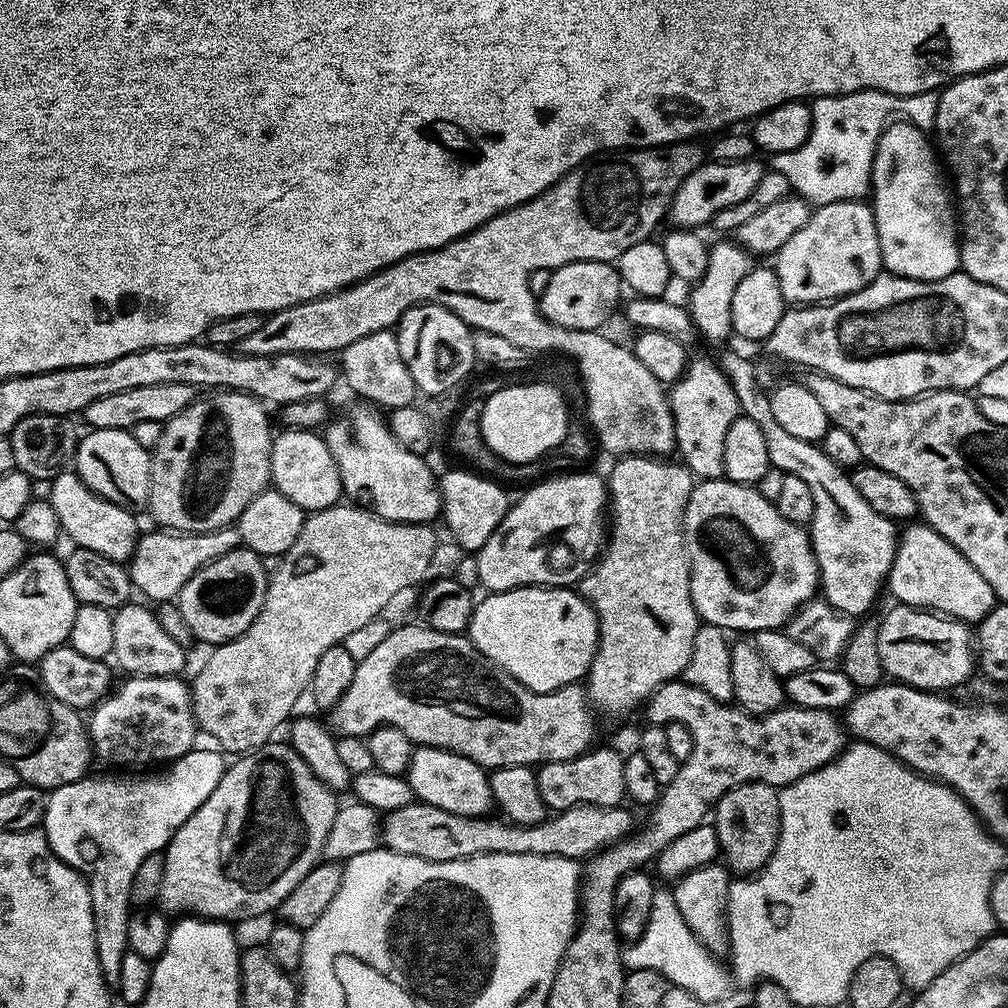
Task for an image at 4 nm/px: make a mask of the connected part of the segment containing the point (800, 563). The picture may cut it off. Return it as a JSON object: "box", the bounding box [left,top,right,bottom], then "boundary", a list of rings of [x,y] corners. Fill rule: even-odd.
{"box":[684,478,820,634],"boundary":[[[721,478],[719,480],[700,480],[693,487],[690,502],[686,502],[684,511],[684,547],[688,554],[688,569],[690,570],[690,590],[696,613],[705,624],[713,624],[725,630],[749,632],[755,634],[767,628],[783,629],[788,619],[804,605],[807,600],[817,595],[820,587],[820,571],[816,565],[816,555],[812,549],[812,537],[801,525],[782,518],[773,501],[762,498],[759,487],[750,484],[736,484],[734,481]]]}

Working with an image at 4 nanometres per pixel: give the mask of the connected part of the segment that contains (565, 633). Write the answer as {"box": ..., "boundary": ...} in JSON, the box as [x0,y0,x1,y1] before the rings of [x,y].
{"box":[466,586,600,692],"boundary":[[[521,586],[511,588],[509,592],[493,592],[485,595],[485,600],[475,605],[472,610],[472,621],[468,624],[466,633],[472,645],[475,646],[487,660],[497,664],[504,672],[510,673],[519,684],[525,684],[530,692],[553,692],[567,684],[574,684],[583,681],[588,675],[588,667],[592,665],[592,659],[596,653],[596,643],[600,641],[600,623],[596,620],[596,611],[591,604],[580,595],[579,591],[571,587],[566,588],[545,588],[543,586]]]}

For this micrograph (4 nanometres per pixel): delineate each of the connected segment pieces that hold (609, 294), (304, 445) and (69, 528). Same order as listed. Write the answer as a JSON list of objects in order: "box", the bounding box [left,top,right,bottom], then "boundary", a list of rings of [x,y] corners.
[{"box":[538,260,622,332],"boundary":[[[583,260],[570,262],[555,269],[549,285],[544,293],[538,296],[540,313],[550,322],[570,330],[590,330],[595,332],[603,329],[604,323],[612,316],[612,311],[619,309],[622,293],[622,281],[615,263],[607,260]]]},{"box":[270,427,344,514],"boundary":[[[285,427],[283,431],[277,431],[272,438],[270,470],[275,491],[286,494],[290,502],[294,502],[308,514],[321,512],[324,508],[333,508],[335,504],[341,503],[344,487],[340,467],[334,462],[334,454],[330,454],[330,446],[323,435],[306,428]]]},{"box":[46,470,138,561],"boundary":[[[65,470],[50,481],[46,499],[54,506],[54,514],[58,514],[61,533],[69,536],[77,548],[94,550],[94,554],[102,554],[111,560],[131,561],[136,552],[138,531],[133,509],[123,508],[106,498],[102,498],[94,490],[90,490],[82,482],[75,471]]]}]

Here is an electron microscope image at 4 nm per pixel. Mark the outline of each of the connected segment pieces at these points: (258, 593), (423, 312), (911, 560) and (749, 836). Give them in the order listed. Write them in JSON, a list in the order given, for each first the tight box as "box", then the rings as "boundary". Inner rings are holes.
[{"box":[178,546,270,646],"boundary":[[[243,546],[235,548],[230,554],[222,554],[222,558],[199,568],[194,578],[190,578],[186,586],[182,586],[178,597],[182,618],[186,618],[186,626],[190,626],[192,635],[197,641],[205,640],[208,646],[227,644],[229,640],[241,636],[250,626],[250,622],[258,618],[270,579],[268,572],[262,568],[260,557],[249,548]]]},{"box":[394,304,477,396],"boundary":[[[419,304],[417,308],[406,310],[402,314],[400,323],[394,329],[398,338],[398,350],[402,350],[402,358],[414,378],[417,389],[428,396],[440,396],[443,392],[451,390],[455,384],[460,384],[468,375],[472,368],[477,367],[476,355],[474,354],[474,342],[472,341],[473,329],[469,328],[462,318],[458,318],[450,310],[446,310],[437,304]]]},{"box":[887,522,998,622],"boundary":[[[912,522],[899,533],[896,557],[888,572],[887,591],[897,596],[901,605],[931,610],[965,622],[979,622],[990,614],[998,601],[990,582],[966,562],[966,558],[950,542],[946,542],[923,522]]]},{"box":[714,780,780,874],"boundary":[[[757,780],[730,790],[716,804],[714,827],[718,834],[723,863],[736,874],[759,872],[774,854],[780,837],[779,791],[772,785]]]}]

